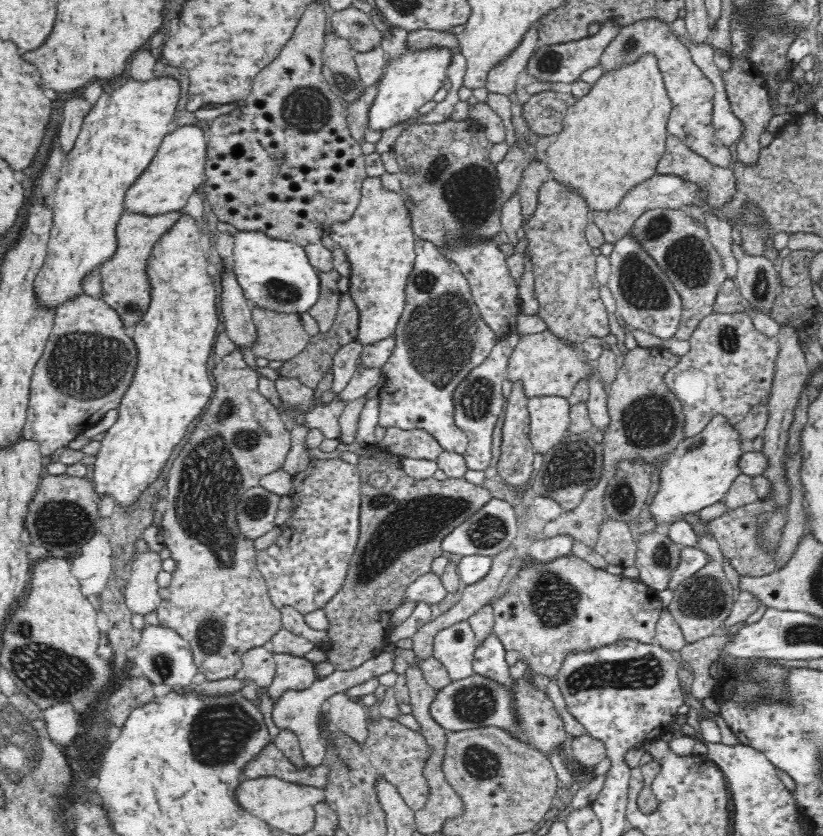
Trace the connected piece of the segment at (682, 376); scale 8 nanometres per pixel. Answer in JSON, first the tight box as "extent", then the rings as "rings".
{"extent":[664,313,779,437],"rings":[[[745,313],[710,314],[694,330],[689,340],[690,350],[680,358],[672,370],[668,371],[664,381],[676,393],[684,405],[686,415],[686,437],[700,434],[715,414],[724,414],[730,422],[740,422],[754,406],[769,398],[776,376],[776,358],[779,343],[776,337],[768,337],[756,330],[752,318]]]}

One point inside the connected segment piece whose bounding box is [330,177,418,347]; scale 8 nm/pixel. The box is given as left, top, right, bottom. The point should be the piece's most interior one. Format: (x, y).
(379, 242)

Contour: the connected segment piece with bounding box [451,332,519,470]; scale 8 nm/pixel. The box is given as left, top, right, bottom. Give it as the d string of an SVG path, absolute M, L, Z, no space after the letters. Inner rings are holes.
M517 332L508 334L504 340L498 340L488 358L478 366L472 367L472 370L469 370L469 373L452 391L451 401L455 423L469 438L469 445L463 456L470 470L486 470L492 464L490 462L492 460L492 434L504 410L502 382L507 378L509 358L518 342Z

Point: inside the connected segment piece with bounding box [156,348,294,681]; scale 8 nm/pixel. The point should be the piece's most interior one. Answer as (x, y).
(217, 600)

